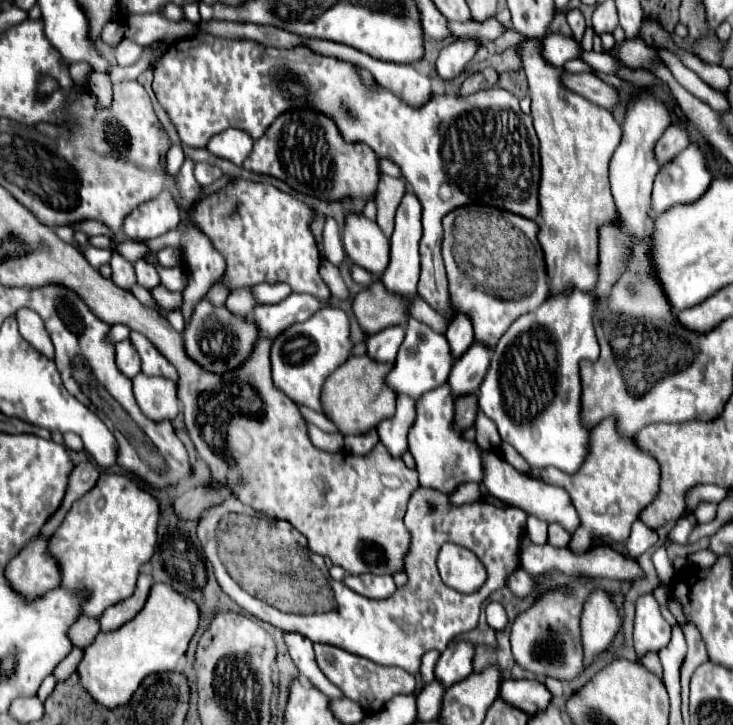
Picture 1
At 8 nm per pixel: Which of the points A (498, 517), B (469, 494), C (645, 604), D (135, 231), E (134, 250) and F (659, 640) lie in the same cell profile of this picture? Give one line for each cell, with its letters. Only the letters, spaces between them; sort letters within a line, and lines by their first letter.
A
B
C F
D
E

